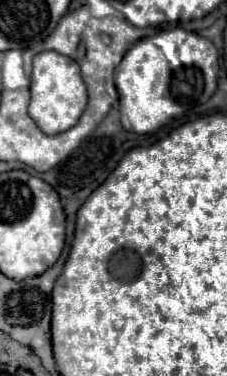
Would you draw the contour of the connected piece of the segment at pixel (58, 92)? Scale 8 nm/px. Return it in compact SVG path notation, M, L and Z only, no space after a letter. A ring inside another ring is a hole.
M46 50L34 56L30 94L32 98L30 98L28 114L44 134L60 134L70 130L80 120L88 102L86 84L80 76L80 66L72 58L52 50Z

